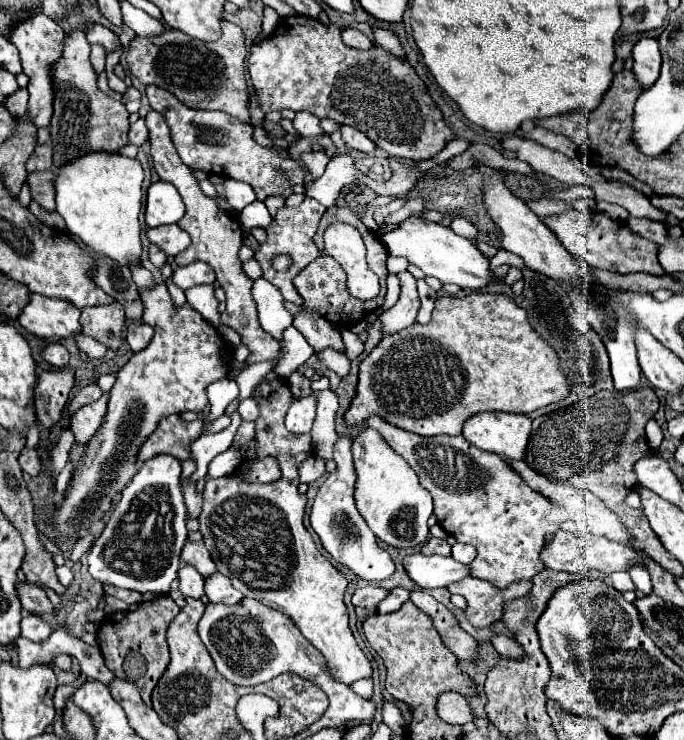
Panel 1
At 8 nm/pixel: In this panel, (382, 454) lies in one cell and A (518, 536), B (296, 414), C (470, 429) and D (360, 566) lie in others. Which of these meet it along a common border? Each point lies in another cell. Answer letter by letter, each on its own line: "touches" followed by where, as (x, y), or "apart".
A: touches (406, 461)
B: apart
C: apart
D: touches (353, 495)

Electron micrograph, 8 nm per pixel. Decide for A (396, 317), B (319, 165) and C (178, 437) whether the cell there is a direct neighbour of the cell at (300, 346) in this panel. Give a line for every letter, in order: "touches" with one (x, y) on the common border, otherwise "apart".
A: apart
B: apart
C: apart

